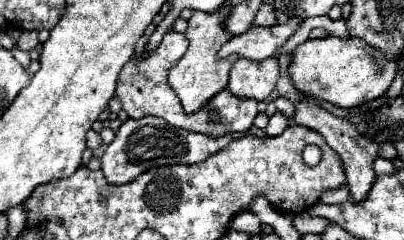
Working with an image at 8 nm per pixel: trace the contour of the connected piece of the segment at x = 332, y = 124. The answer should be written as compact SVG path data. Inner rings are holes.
M303 98L303 102L299 102L295 106L295 118L293 118L295 124L299 126L305 126L305 128L311 128L315 132L319 132L325 142L337 152L337 156L341 158L341 164L343 164L343 170L345 170L345 176L347 176L347 184L349 184L349 196L353 202L363 202L363 198L367 198L367 192L375 180L375 174L373 174L373 161L379 156L378 151L381 148L379 142L373 142L365 136L361 136L357 132L357 128L345 120L345 118L337 118L333 116L331 112L315 106L313 102L309 102L307 98ZM353 188L355 188L355 196L353 196Z

